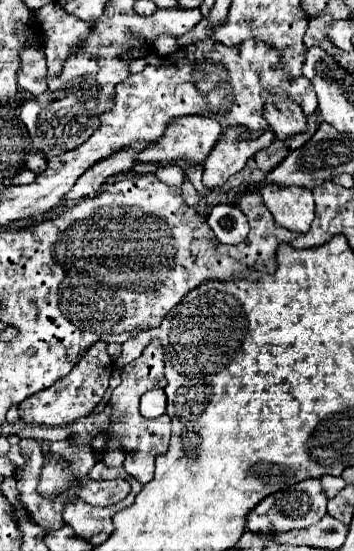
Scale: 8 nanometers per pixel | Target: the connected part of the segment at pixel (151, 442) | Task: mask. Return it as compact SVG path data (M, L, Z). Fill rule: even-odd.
M151 339L151 343L145 347L145 351L141 353L141 357L137 357L135 361L131 361L129 365L123 367L121 371L121 385L117 389L113 389L111 393L111 401L105 405L103 413L99 415L89 415L83 417L75 423L69 425L69 429L73 431L73 435L69 437L69 441L73 445L77 443L85 443L91 445L93 451L107 451L107 449L121 449L127 453L127 459L123 463L123 469L135 477L139 483L149 483L153 479L153 461L157 455L167 453L167 445L169 445L169 437L171 437L171 419L167 415L157 417L157 419L145 419L139 413L139 399L143 393L151 391L151 389L163 389L167 385L167 379L163 375L163 347L159 339ZM99 429L99 435L91 435L87 431L95 431Z

